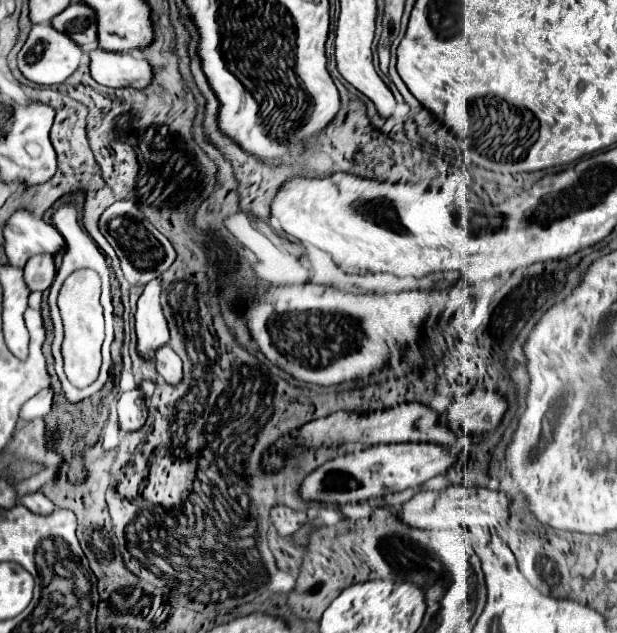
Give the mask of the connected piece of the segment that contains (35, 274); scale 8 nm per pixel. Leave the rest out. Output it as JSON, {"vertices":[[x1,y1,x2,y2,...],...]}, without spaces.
{"vertices":[[49,254,29,258,25,264,25,282,29,290,47,290,55,278,55,260]]}

